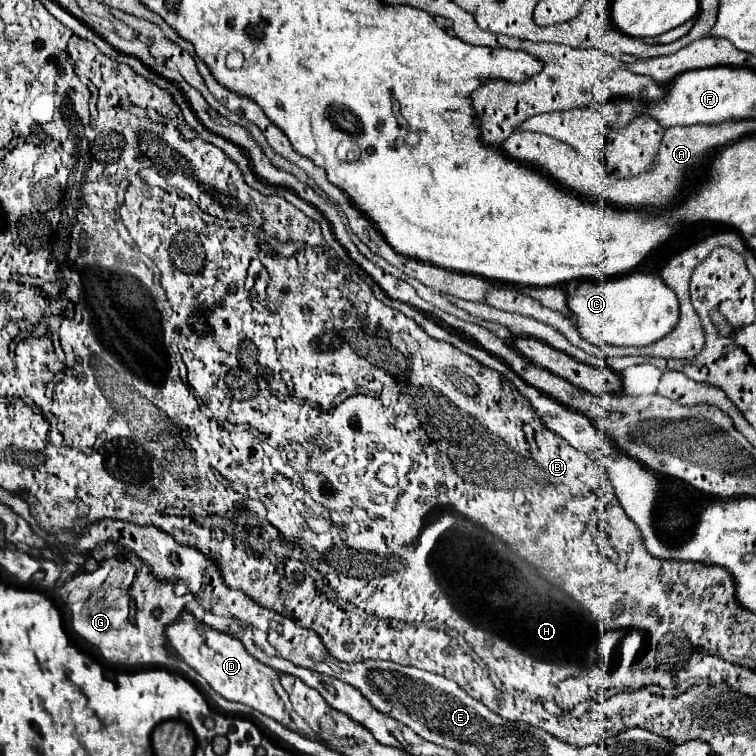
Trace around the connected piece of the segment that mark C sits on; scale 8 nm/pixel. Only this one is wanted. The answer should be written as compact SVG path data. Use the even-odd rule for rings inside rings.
M628 273L604 281L580 281L572 297L568 297L568 309L582 339L600 347L644 347L656 343L676 327L680 315L674 291L658 275L646 273Z

